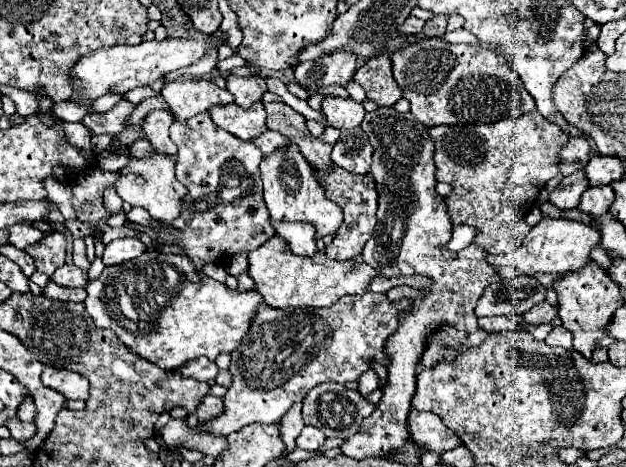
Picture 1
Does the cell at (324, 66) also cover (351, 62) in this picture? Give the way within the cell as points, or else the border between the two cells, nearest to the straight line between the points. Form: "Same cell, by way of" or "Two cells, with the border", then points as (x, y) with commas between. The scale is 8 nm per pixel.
Same cell, by way of (338, 61)

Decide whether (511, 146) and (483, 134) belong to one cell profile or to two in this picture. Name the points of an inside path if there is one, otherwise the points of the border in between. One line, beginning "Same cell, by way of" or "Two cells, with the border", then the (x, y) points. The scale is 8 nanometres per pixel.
Same cell, by way of (497, 140)

